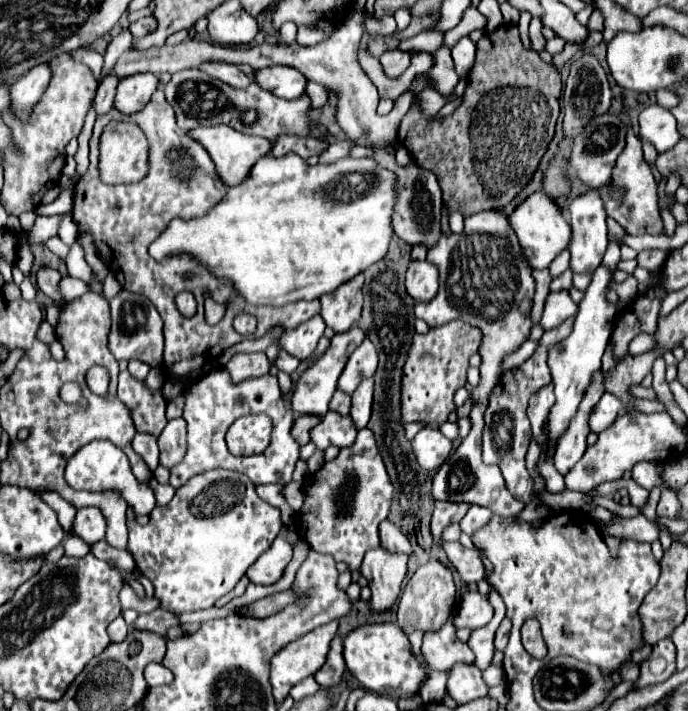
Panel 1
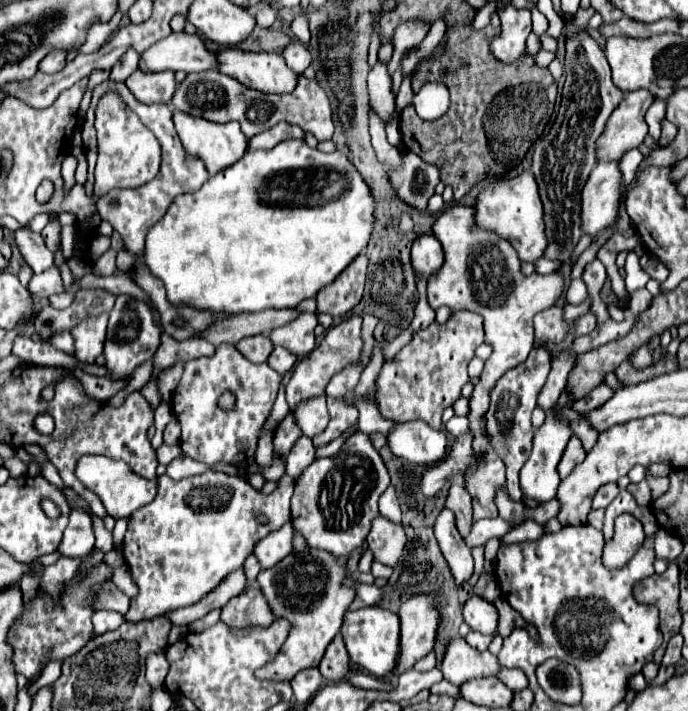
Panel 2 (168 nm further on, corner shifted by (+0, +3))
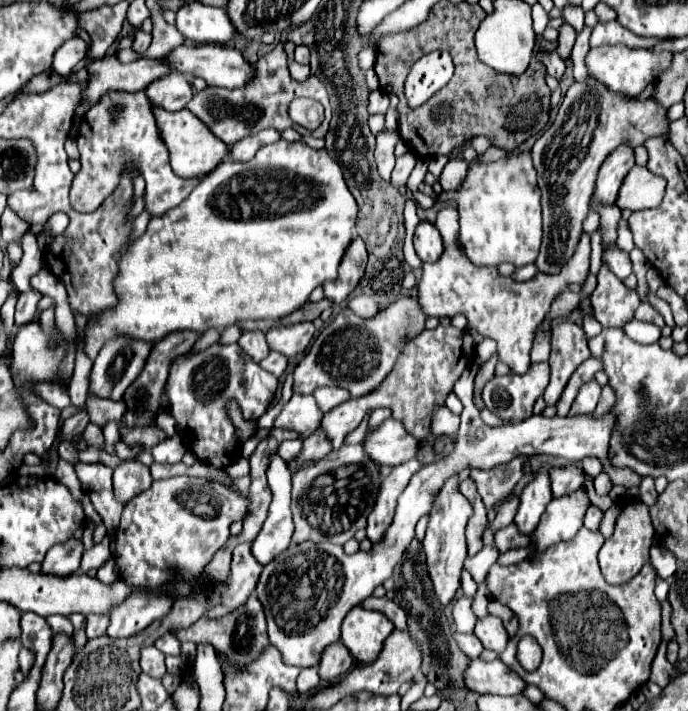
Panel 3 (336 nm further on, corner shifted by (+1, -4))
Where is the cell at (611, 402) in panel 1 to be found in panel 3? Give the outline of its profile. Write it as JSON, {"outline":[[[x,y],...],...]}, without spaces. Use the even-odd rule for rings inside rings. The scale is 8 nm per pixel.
{"outline":[[[588,381],[586,385],[582,385],[572,409],[570,409],[570,415],[582,415],[582,413],[590,413],[596,409],[598,405],[598,399],[600,399],[600,385],[596,381]]]}

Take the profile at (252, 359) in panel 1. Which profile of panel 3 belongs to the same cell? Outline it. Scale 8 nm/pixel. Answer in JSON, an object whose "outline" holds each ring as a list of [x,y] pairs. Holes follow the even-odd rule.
{"outline":[[[246,331],[246,333],[242,333],[242,337],[238,339],[238,345],[242,347],[242,351],[246,355],[252,357],[254,363],[260,363],[270,353],[266,337],[260,331]]]}

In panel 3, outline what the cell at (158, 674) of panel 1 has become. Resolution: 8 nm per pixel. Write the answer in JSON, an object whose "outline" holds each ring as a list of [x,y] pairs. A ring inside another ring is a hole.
{"outline":[[[144,647],[142,649],[142,659],[140,667],[146,675],[154,679],[162,679],[166,675],[166,665],[164,665],[164,653],[160,653],[156,647]]]}

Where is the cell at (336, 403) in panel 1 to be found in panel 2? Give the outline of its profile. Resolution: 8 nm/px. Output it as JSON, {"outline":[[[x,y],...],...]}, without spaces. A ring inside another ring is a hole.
{"outline":[[[327,398],[327,408],[329,408],[329,424],[327,424],[327,428],[325,428],[321,434],[313,436],[315,448],[325,446],[325,444],[329,444],[331,440],[339,438],[347,428],[355,426],[355,424],[357,424],[357,418],[359,418],[357,408],[347,406],[347,404],[341,402],[341,400]]]}

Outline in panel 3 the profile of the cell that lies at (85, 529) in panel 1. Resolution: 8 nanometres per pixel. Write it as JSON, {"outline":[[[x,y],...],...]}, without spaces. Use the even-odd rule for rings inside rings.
{"outline":[[[66,541],[62,545],[54,545],[50,553],[46,553],[42,561],[42,573],[50,575],[70,575],[78,571],[78,561],[82,561],[84,545],[82,541]]]}

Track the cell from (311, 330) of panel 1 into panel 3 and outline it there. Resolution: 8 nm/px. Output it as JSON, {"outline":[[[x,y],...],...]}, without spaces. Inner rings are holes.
{"outline":[[[312,323],[274,327],[266,333],[266,341],[268,341],[272,351],[278,351],[286,357],[296,357],[298,353],[304,353],[304,349],[310,345],[314,331],[316,329]]]}

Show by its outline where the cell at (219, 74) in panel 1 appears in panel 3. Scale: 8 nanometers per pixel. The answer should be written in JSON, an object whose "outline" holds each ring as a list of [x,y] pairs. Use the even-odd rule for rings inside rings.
{"outline":[[[106,55],[102,61],[94,61],[88,73],[88,91],[82,93],[76,115],[84,115],[108,91],[144,91],[152,81],[172,73],[172,69],[162,59],[140,57],[134,63],[122,65],[114,55]]]}

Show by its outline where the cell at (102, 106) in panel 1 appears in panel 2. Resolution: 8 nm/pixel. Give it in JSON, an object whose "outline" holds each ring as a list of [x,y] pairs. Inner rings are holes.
{"outline":[[[129,48],[127,54],[123,54],[123,56],[119,58],[119,62],[111,68],[111,78],[115,78],[115,80],[125,80],[137,66],[139,66],[139,54],[137,54],[133,48]]]}

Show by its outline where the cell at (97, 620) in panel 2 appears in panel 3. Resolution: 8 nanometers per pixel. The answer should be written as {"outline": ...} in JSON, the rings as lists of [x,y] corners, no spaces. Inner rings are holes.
{"outline":[[[90,615],[90,617],[86,617],[86,621],[88,621],[88,627],[86,627],[86,637],[88,639],[106,635],[106,629],[110,625],[108,615]]]}

